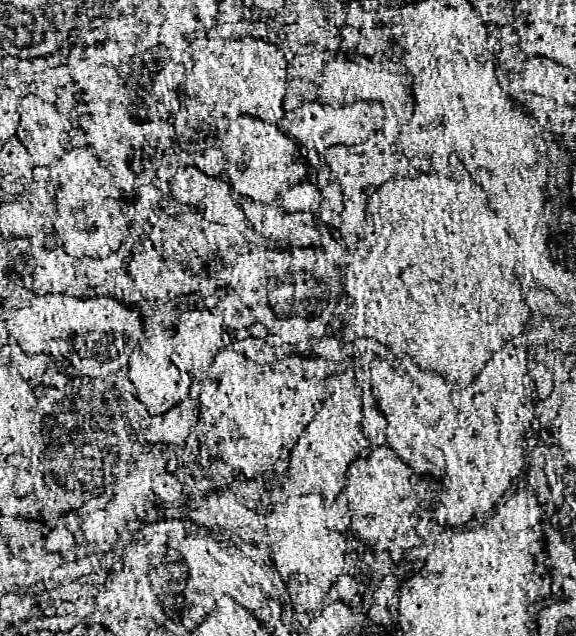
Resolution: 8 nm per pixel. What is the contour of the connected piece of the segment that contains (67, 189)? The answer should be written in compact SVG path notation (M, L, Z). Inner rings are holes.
M72 148L48 168L56 188L52 226L62 242L64 252L72 258L106 258L124 240L126 230L134 218L134 202L122 200L122 190L114 184L108 170L98 164L88 148Z

